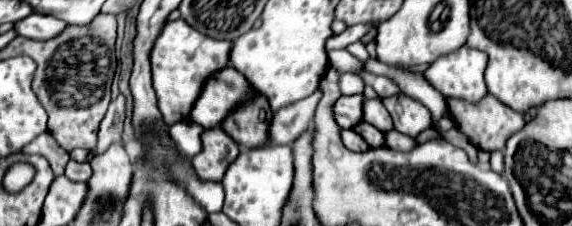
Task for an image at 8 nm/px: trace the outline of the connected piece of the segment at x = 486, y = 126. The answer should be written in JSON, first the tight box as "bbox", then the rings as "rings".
{"bbox":[448,94,524,152],"rings":[[[486,94],[480,102],[464,102],[464,100],[456,100],[456,98],[448,98],[448,112],[452,122],[460,128],[462,134],[466,134],[466,138],[478,148],[478,150],[500,150],[504,152],[504,142],[516,134],[516,130],[520,130],[524,126],[524,116],[514,112],[512,108],[504,106],[500,100],[496,100],[492,94]]]}

